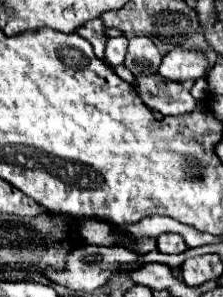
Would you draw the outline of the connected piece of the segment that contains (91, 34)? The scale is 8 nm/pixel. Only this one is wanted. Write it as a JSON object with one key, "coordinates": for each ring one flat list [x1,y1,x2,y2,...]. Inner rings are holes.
{"coordinates":[[94,19,92,23,86,23,84,27,80,27,78,35,88,39,92,43,94,51,96,51,96,57,100,57,100,61,104,61,104,49,106,49,106,41,108,41,104,21,102,19]]}

